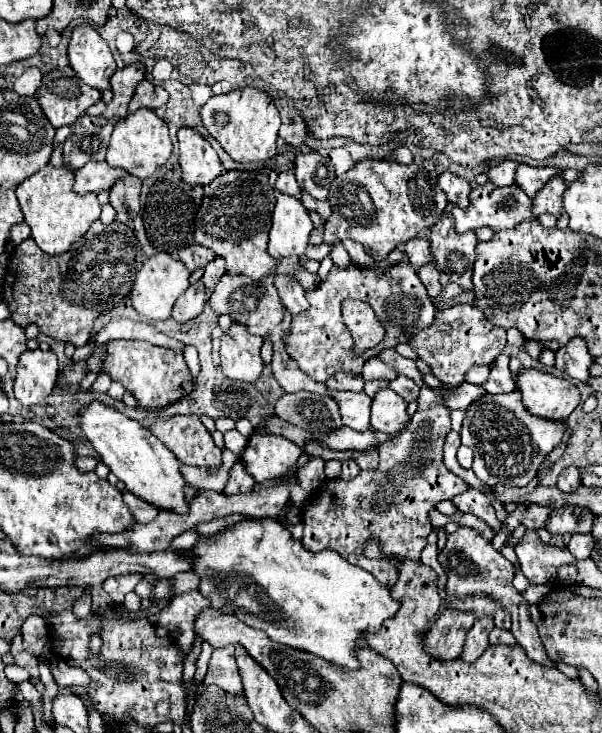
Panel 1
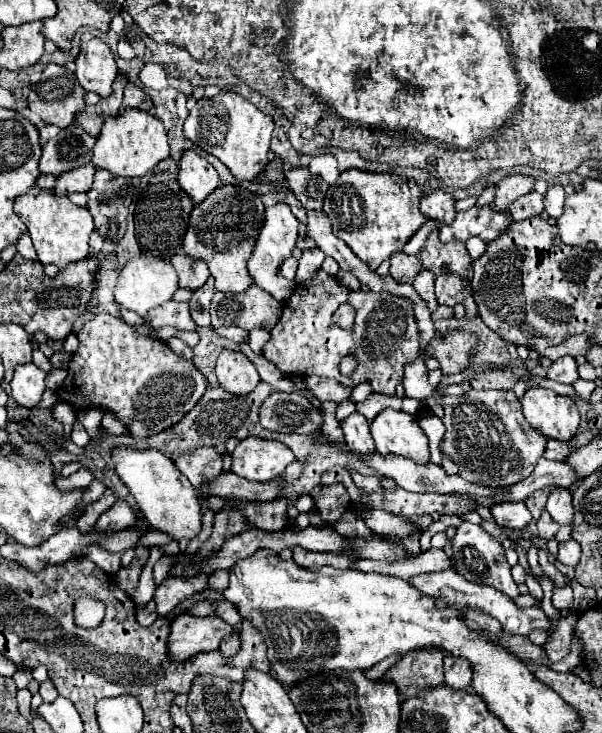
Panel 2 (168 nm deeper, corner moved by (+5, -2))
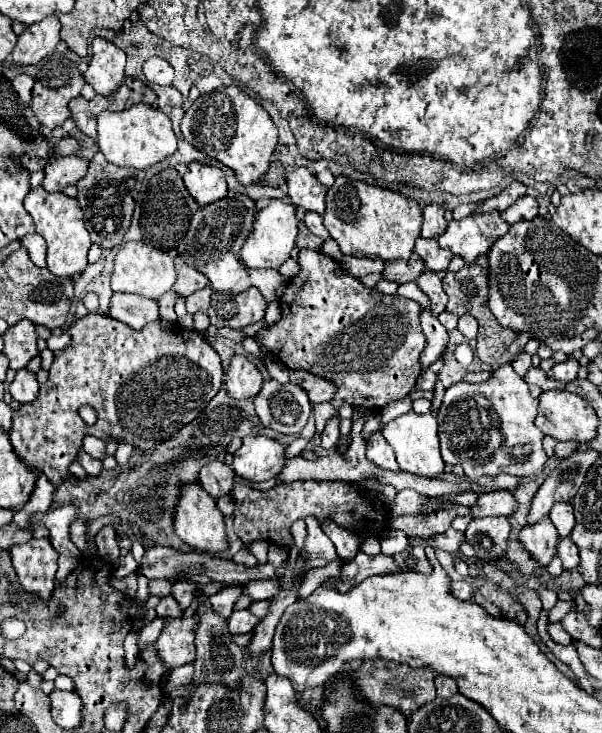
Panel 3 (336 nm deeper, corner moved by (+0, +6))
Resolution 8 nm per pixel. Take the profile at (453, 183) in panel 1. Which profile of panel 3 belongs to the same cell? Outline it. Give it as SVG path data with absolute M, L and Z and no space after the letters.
M429 204L423 210L423 228L421 228L421 238L437 238L445 232L447 220L445 220L445 210L437 204Z

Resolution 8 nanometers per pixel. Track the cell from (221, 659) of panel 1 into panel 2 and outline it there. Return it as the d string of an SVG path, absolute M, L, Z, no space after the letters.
M232 634L230 638L226 638L222 644L220 644L220 652L224 658L234 658L234 654L238 652L240 648L240 642L238 642L238 634Z

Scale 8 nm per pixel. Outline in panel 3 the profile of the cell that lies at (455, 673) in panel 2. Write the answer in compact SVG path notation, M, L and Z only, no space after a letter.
M439 674L435 678L435 686L437 686L437 696L439 698L451 698L457 694L457 682L453 678L447 678L443 674Z

